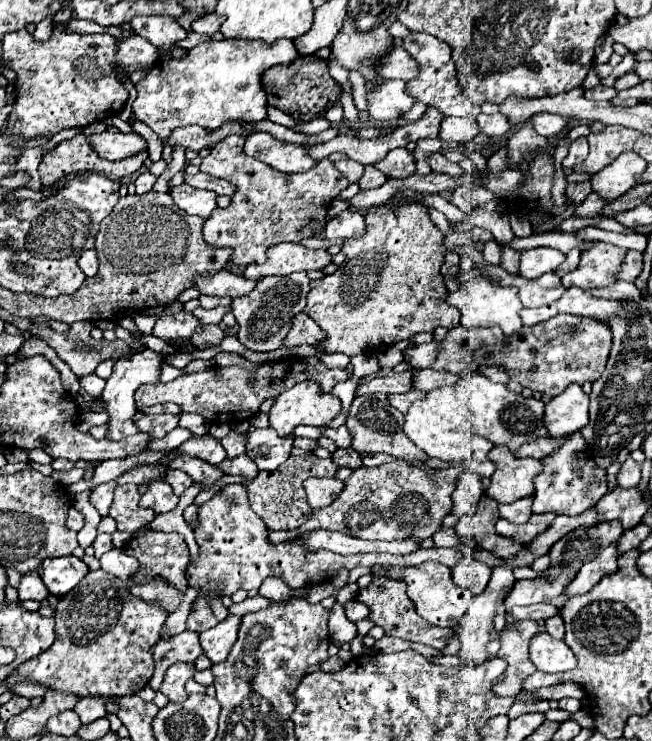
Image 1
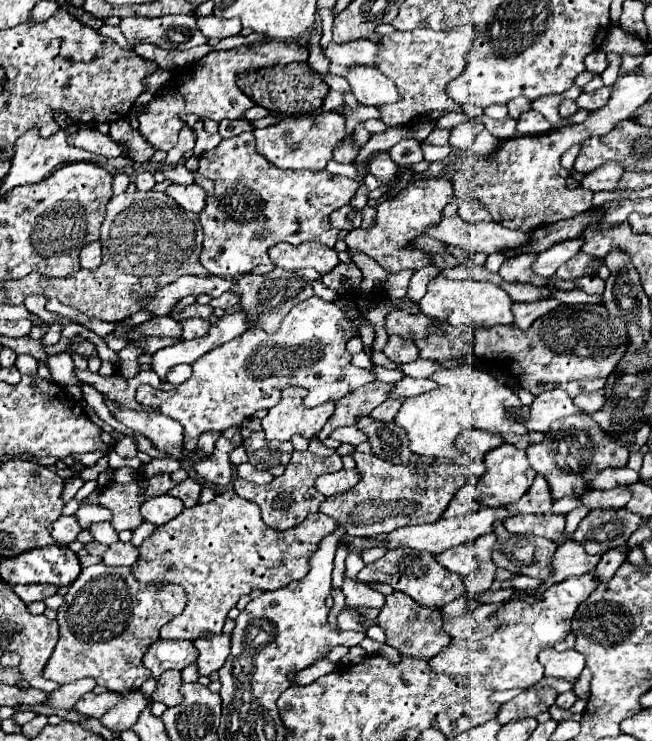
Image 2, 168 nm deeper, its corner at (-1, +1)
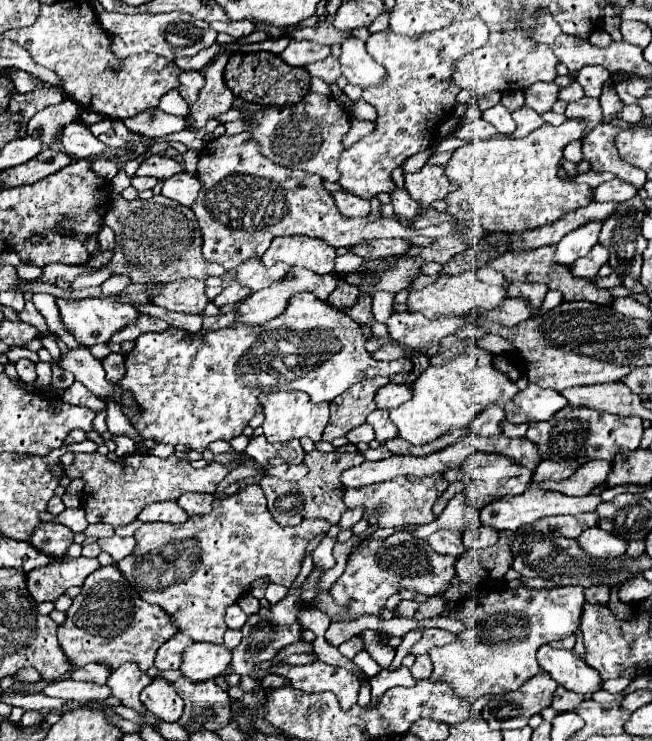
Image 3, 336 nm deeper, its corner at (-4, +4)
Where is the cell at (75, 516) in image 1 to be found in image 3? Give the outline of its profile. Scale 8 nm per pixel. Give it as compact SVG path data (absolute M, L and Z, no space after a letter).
M42 522L36 528L36 536L32 536L30 544L34 544L44 554L64 556L72 542L74 542L74 532L68 526L54 524L54 522Z

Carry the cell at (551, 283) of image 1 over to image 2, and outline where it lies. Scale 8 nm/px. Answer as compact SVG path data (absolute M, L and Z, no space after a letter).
M595 275L595 277L583 277L583 279L577 279L575 283L579 283L579 289L587 291L589 295L593 295L593 293L601 295L601 293L603 293L603 285L605 285L605 281L599 279L597 275Z

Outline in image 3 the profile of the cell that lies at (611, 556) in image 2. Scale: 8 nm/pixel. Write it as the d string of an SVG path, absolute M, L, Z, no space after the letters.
M606 584L590 586L584 590L584 594L586 594L586 602L592 602L592 604L604 604L610 600L610 588Z

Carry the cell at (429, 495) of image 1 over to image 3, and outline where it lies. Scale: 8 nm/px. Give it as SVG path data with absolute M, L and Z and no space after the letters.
M432 474L432 476L422 476L422 478L406 478L398 476L394 480L386 480L380 484L364 486L364 488L346 488L344 490L344 504L346 508L358 508L364 506L364 520L368 520L370 526L378 528L398 528L404 524L428 524L432 522L434 516L434 504L436 500L446 492L448 480L444 480L442 474Z

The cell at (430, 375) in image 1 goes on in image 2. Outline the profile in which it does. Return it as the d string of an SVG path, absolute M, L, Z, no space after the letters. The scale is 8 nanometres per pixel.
M405 377L401 379L399 383L393 385L391 393L389 393L389 399L401 399L401 397L415 397L415 395L421 395L425 391L431 391L435 389L437 385L431 381L431 379L413 379L413 377Z

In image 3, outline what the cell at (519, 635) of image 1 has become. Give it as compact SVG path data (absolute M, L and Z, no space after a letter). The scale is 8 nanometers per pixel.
M582 586L476 590L466 598L464 612L458 616L458 620L468 622L468 630L458 634L458 642L428 652L434 664L430 680L448 682L454 686L456 694L468 702L484 694L514 692L526 684L528 678L538 674L536 652L540 646L572 636L578 630L582 606Z

